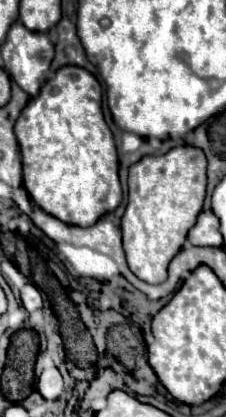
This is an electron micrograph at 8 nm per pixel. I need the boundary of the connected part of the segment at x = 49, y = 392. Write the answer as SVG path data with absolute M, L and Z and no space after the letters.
M46 367L42 371L42 375L38 377L38 391L44 399L48 401L56 401L60 395L62 395L62 389L64 389L64 383L62 383L62 375L56 367Z

